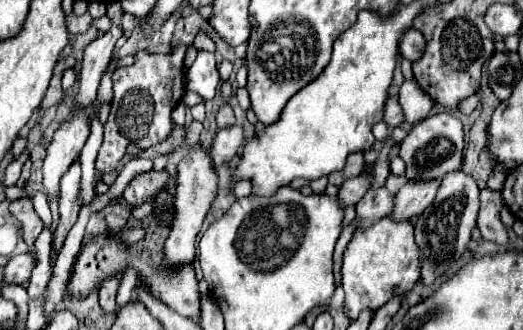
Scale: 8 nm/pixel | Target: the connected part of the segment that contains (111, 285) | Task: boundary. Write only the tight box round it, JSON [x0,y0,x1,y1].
[99,275,123,311]

